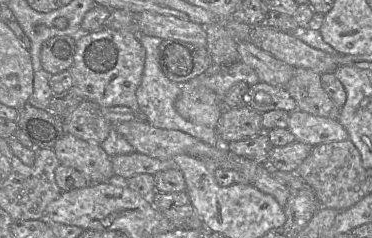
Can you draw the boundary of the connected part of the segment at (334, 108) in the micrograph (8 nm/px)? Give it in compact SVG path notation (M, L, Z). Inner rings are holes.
M295 68L286 89L299 110L312 115L339 120L340 108L324 90L321 75L305 68Z

